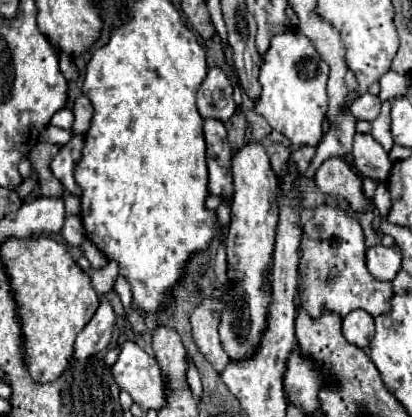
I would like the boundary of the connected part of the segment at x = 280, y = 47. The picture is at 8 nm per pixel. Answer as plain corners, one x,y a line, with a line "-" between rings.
299,29
279,33
271,39
267,53
261,59
259,83
263,87
255,113
263,115
267,123
299,145
317,145
321,139
321,121
327,111
327,77
329,69
311,39

